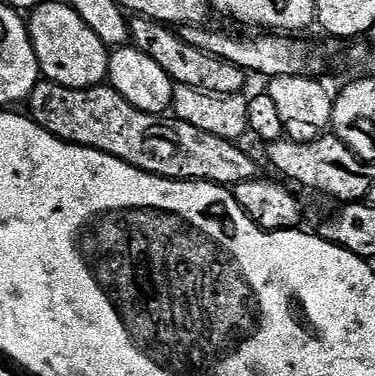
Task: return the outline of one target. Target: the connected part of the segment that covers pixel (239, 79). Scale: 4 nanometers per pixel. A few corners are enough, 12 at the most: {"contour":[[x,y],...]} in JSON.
{"contour":[[130,21],[133,48],[175,85],[242,93],[246,70],[192,47],[171,26]]}

